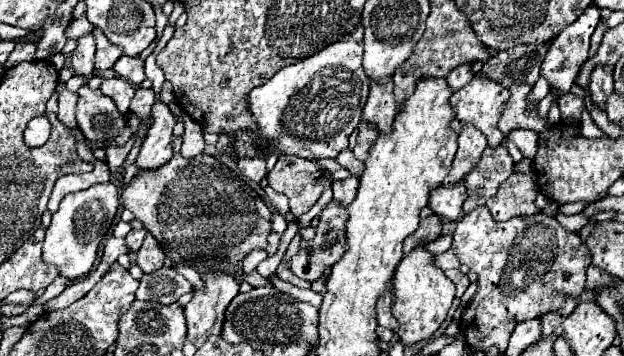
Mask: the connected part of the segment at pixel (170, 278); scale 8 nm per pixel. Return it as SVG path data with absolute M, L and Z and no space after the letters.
M159 268L157 272L143 274L135 296L137 296L137 300L173 304L179 300L179 296L183 296L191 290L193 290L191 282L185 280L183 276L179 276L173 268Z

